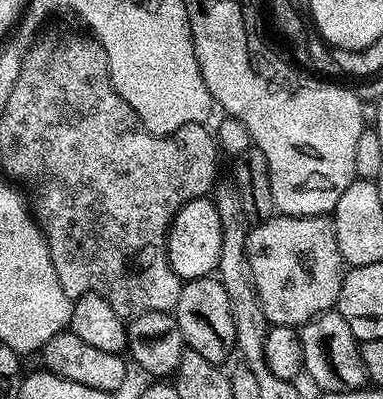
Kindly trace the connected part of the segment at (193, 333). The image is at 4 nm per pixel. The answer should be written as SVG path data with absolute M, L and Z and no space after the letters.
M217 277L189 279L182 287L179 302L175 304L172 315L179 324L183 343L204 356L204 360L222 364L230 353L235 353L236 328L232 320L228 292L224 292L224 284Z

